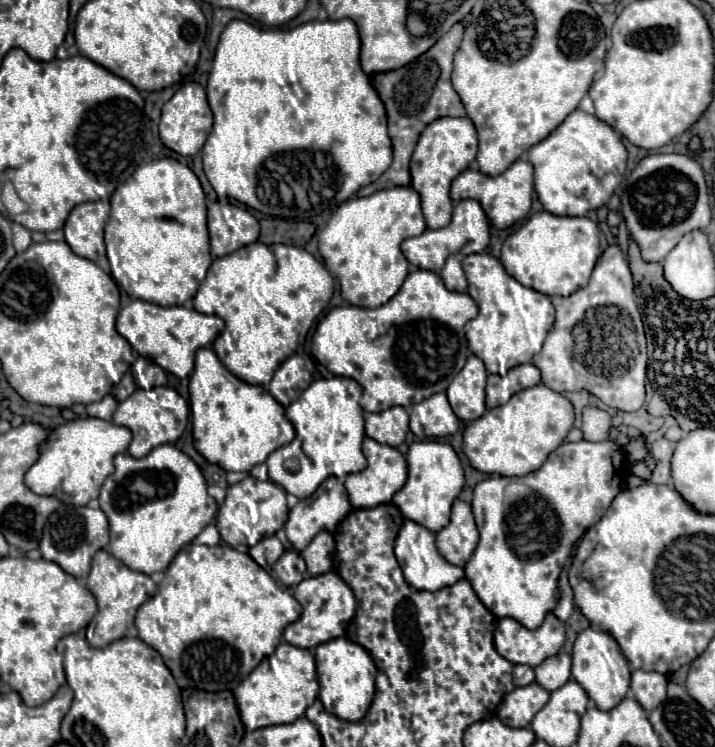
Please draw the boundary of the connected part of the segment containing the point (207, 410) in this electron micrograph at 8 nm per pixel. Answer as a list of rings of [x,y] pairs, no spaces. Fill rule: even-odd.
[[[202,347],[196,353],[196,363],[194,363],[192,375],[189,377],[189,398],[190,411],[192,411],[192,433],[194,433],[196,451],[208,463],[214,463],[214,465],[222,467],[224,471],[250,473],[250,469],[258,463],[264,463],[266,457],[274,449],[278,449],[282,445],[288,445],[296,437],[292,423],[284,415],[284,407],[268,391],[264,391],[264,387],[248,385],[248,383],[240,381],[238,377],[234,377],[218,361],[216,353],[210,347]]]

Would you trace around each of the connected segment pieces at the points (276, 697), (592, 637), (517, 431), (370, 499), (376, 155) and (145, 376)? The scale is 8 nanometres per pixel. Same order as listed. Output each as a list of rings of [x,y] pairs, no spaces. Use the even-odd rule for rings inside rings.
[[[280,643],[276,651],[270,657],[264,658],[264,661],[234,689],[234,697],[242,723],[248,731],[254,731],[268,725],[284,725],[296,721],[316,701],[318,691],[320,687],[316,681],[314,655],[308,649]]]
[[[588,627],[574,641],[572,651],[572,679],[580,683],[580,687],[588,693],[588,697],[596,703],[598,709],[610,711],[616,707],[630,689],[630,665],[618,649],[614,637],[606,631],[598,631]]]
[[[546,385],[522,389],[512,395],[506,405],[486,411],[464,429],[462,451],[470,465],[482,473],[498,473],[504,477],[528,475],[546,461],[546,457],[566,439],[574,423],[574,407],[560,393]]]
[[[370,437],[364,439],[362,453],[364,453],[364,457],[368,461],[368,467],[364,471],[360,471],[360,473],[352,473],[352,475],[346,477],[348,499],[358,509],[368,509],[368,507],[376,507],[376,505],[382,505],[382,503],[390,503],[394,493],[402,489],[402,485],[404,485],[404,481],[408,477],[404,455],[396,447],[380,445],[378,441],[370,439]]]
[[[234,19],[230,21],[222,35],[220,43],[216,47],[214,55],[214,65],[208,77],[208,103],[214,113],[214,129],[208,135],[204,149],[202,149],[202,161],[204,161],[204,173],[214,187],[214,191],[219,197],[228,197],[245,206],[252,207],[256,211],[262,211],[272,217],[282,217],[282,219],[302,219],[302,221],[312,221],[320,215],[334,213],[350,195],[354,195],[360,187],[366,187],[374,183],[392,163],[392,143],[386,131],[386,111],[384,105],[378,97],[378,93],[372,89],[368,75],[360,69],[360,37],[354,21],[340,19],[340,21],[310,21],[304,23],[296,29],[282,31],[282,29],[260,29],[254,27],[246,21]]]
[[[138,356],[133,363],[131,373],[138,387],[144,390],[150,390],[167,384],[166,372],[160,369],[156,363],[142,356]]]

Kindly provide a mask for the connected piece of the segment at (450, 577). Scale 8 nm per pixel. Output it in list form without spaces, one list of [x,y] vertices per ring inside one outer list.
[[[406,521],[396,537],[396,559],[404,571],[406,581],[414,587],[414,589],[424,589],[424,591],[438,591],[442,587],[450,587],[456,581],[460,581],[464,577],[464,569],[456,567],[452,563],[448,563],[436,549],[434,545],[434,533],[430,529],[424,529],[422,525],[416,525],[414,521]]]

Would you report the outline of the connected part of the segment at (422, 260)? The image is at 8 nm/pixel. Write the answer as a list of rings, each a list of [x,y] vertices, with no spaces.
[[[464,199],[464,201],[456,203],[454,215],[452,215],[452,221],[448,227],[426,229],[422,235],[402,241],[400,249],[412,265],[440,275],[448,291],[466,291],[468,283],[462,273],[462,257],[466,257],[470,253],[482,253],[486,249],[488,241],[490,241],[490,225],[488,225],[488,219],[486,219],[480,203],[476,199]]]

